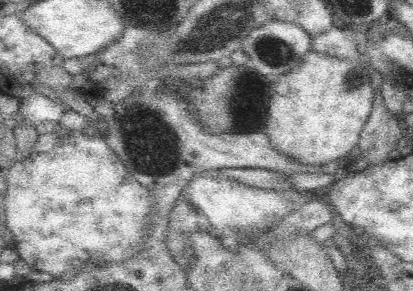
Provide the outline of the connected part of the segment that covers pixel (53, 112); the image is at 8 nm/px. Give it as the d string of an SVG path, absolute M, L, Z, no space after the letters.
M44 93L44 95L32 95L30 99L20 101L18 119L30 123L34 129L38 129L40 125L60 127L64 113L66 113L66 107L54 103L52 99L48 99L48 93Z

